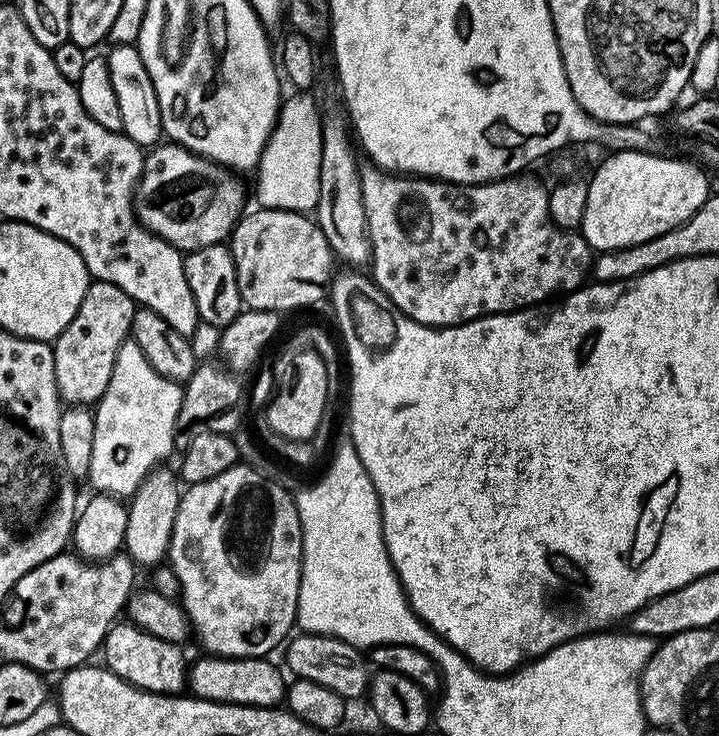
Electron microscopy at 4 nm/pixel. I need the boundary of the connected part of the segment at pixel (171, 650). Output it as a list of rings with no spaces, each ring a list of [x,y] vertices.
[[[117,622],[104,636],[102,656],[104,652],[103,663],[115,676],[136,688],[163,696],[179,696],[188,686],[190,664],[187,659],[184,661],[184,650],[179,644],[171,644],[162,638],[154,638],[154,634],[146,634],[146,630],[137,624]]]

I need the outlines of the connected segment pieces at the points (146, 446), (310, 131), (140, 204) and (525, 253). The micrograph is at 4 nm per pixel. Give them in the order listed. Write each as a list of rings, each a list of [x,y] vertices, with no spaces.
[[[126,339],[118,350],[118,358],[114,358],[114,370],[110,374],[110,386],[106,386],[106,394],[94,405],[94,454],[90,454],[90,470],[87,483],[93,484],[95,491],[117,498],[130,498],[138,490],[138,486],[147,478],[153,468],[161,467],[164,460],[172,452],[178,441],[176,419],[184,397],[183,387],[177,381],[166,378],[146,362],[146,354],[142,354],[142,346],[132,339]]]
[[[300,90],[291,93],[292,96],[288,97],[281,103],[280,116],[276,121],[276,125],[272,130],[270,138],[267,140],[266,146],[263,148],[263,152],[260,155],[259,162],[254,172],[256,176],[256,204],[259,207],[266,209],[282,209],[287,212],[302,212],[309,213],[315,211],[318,202],[318,194],[321,193],[321,162],[322,162],[322,132],[321,132],[321,116],[320,111],[317,108],[317,102],[315,95],[308,90]]]
[[[161,143],[145,155],[144,169],[136,184],[134,197],[136,216],[155,236],[161,236],[184,254],[211,244],[224,244],[245,211],[244,184],[239,179],[243,180],[235,171],[225,168],[223,164],[214,163],[207,156],[199,156],[181,144]]]
[[[375,166],[365,167],[360,174],[360,185],[362,202],[366,206],[368,237],[372,243],[371,279],[375,280],[378,287],[391,298],[400,311],[412,320],[433,328],[466,324],[469,320],[480,319],[481,316],[496,316],[499,312],[516,312],[520,308],[539,306],[561,294],[575,292],[576,289],[585,287],[592,270],[594,249],[585,242],[579,231],[560,228],[556,225],[550,218],[549,189],[546,184],[544,188],[542,181],[528,175],[517,174],[502,180],[491,180],[488,184],[448,184],[445,180],[430,180],[426,176],[393,174]]]

